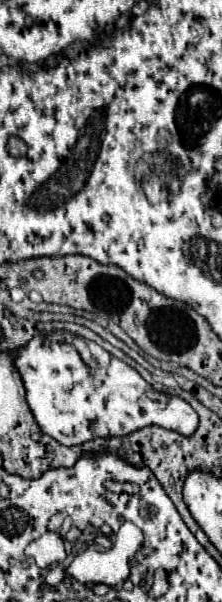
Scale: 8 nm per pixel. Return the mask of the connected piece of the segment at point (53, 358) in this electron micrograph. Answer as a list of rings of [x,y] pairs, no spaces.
[[[43,336],[33,338],[17,358],[17,368],[27,390],[27,404],[45,434],[65,446],[75,446],[97,436],[131,434],[153,424],[185,434],[197,430],[199,418],[185,400],[157,392],[137,370],[117,360],[95,342],[87,344],[97,358],[95,374],[89,372],[73,346],[67,342],[43,344]]]

